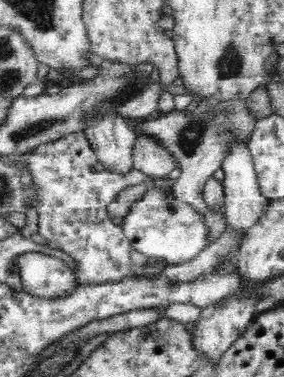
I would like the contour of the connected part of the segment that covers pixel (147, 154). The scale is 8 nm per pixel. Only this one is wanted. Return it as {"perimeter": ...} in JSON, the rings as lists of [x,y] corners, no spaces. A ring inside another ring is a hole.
{"perimeter":[[[137,134],[133,157],[133,167],[149,178],[167,177],[178,167],[174,157],[146,134]]]}

